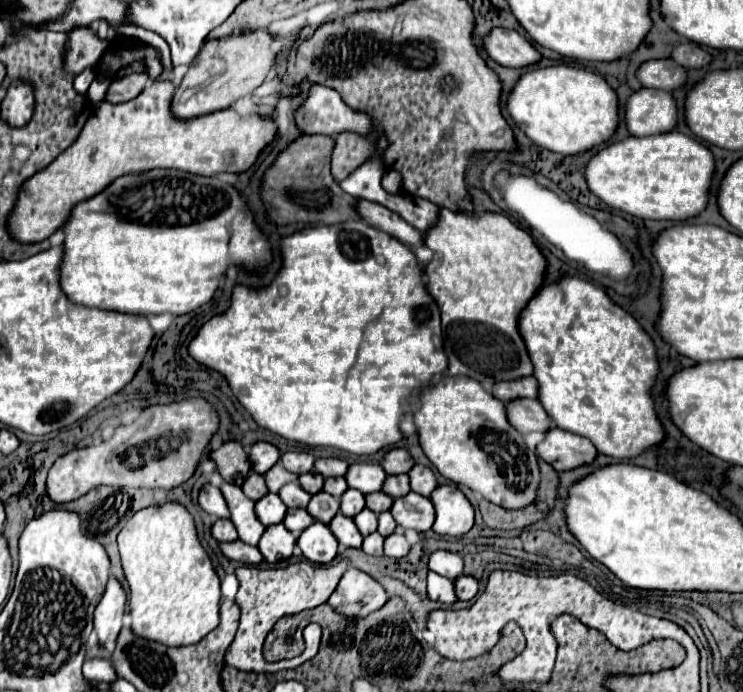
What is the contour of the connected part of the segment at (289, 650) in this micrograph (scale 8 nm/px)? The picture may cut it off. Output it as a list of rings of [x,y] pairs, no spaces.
[[[291,625],[291,629],[275,629],[267,635],[263,655],[267,661],[281,661],[295,657],[295,641],[303,641],[303,629],[307,625]]]

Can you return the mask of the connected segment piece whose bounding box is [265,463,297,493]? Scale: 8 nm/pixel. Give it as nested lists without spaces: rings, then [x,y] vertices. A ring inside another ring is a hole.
[[[277,463],[277,465],[265,475],[265,479],[267,479],[267,487],[269,487],[269,491],[279,493],[279,489],[281,489],[283,485],[287,485],[287,481],[289,481],[289,483],[295,481],[297,475],[291,475],[285,467],[281,467],[281,465]]]

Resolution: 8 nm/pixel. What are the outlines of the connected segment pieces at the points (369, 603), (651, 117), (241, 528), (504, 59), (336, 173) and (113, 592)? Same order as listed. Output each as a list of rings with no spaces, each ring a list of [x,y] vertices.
[[[351,567],[343,573],[337,589],[329,597],[329,605],[347,617],[365,617],[387,603],[385,589],[367,573]]]
[[[641,89],[633,93],[625,109],[627,127],[635,137],[669,133],[677,127],[677,105],[671,93],[659,89]]]
[[[223,481],[221,491],[229,505],[231,521],[237,527],[239,539],[249,545],[257,545],[265,527],[263,527],[263,523],[259,523],[259,519],[255,515],[255,501],[247,499],[247,495],[243,495],[241,487],[235,483]]]
[[[493,29],[485,37],[485,49],[491,59],[505,67],[529,67],[541,61],[541,53],[517,31]]]
[[[341,133],[335,137],[335,149],[331,155],[331,173],[337,181],[345,179],[353,169],[367,161],[373,153],[373,143],[369,137],[359,137],[353,133]]]
[[[115,575],[109,577],[103,599],[95,609],[95,633],[99,635],[99,643],[103,645],[107,639],[117,639],[123,627],[123,615],[127,605],[127,591],[119,583]]]

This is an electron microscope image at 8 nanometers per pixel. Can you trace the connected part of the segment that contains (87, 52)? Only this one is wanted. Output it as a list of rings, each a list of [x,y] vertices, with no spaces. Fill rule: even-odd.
[[[81,27],[69,33],[69,49],[67,49],[67,59],[65,59],[65,67],[67,71],[71,71],[73,75],[81,73],[87,65],[97,63],[97,55],[101,55],[101,49],[107,49],[107,41],[101,41],[99,37],[95,37],[93,29]]]

